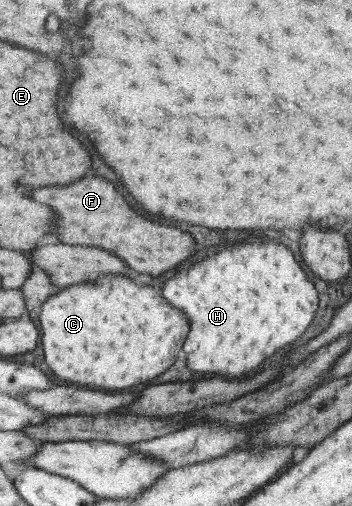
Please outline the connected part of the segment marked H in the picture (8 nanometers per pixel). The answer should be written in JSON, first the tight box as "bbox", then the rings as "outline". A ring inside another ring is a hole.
{"bbox":[160,242,319,378],"outline":[[[280,242],[228,246],[218,254],[180,266],[174,271],[174,277],[165,281],[160,292],[192,320],[192,334],[183,348],[188,368],[222,378],[250,372],[282,348],[290,349],[316,318],[319,301],[314,283],[294,258],[294,252]]]}

